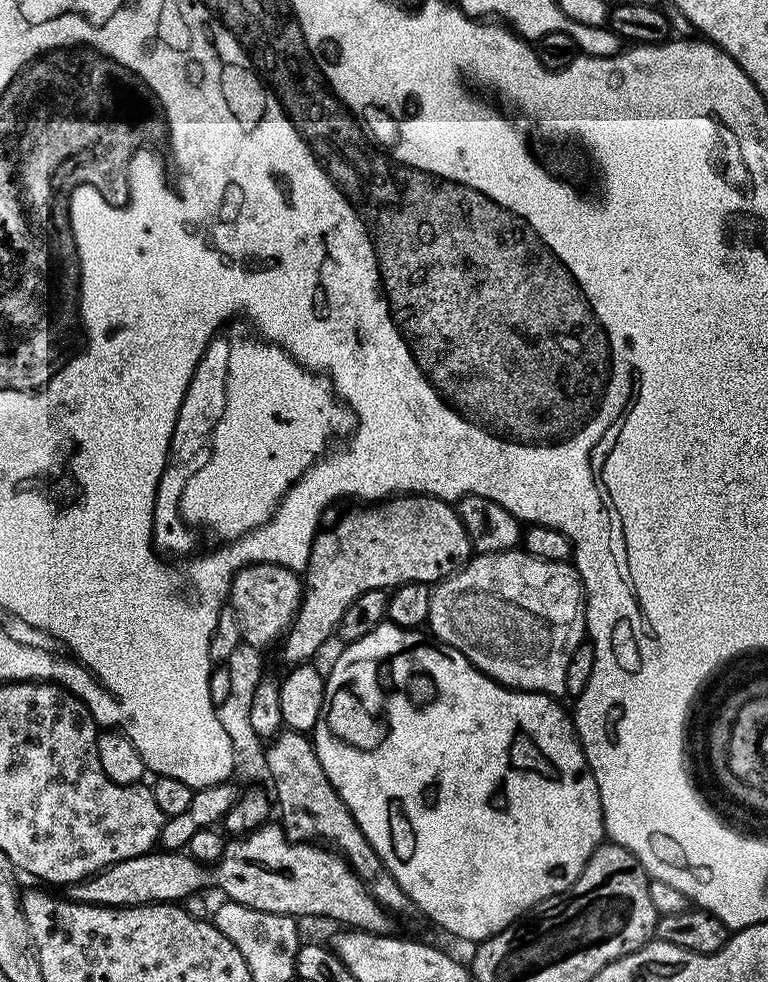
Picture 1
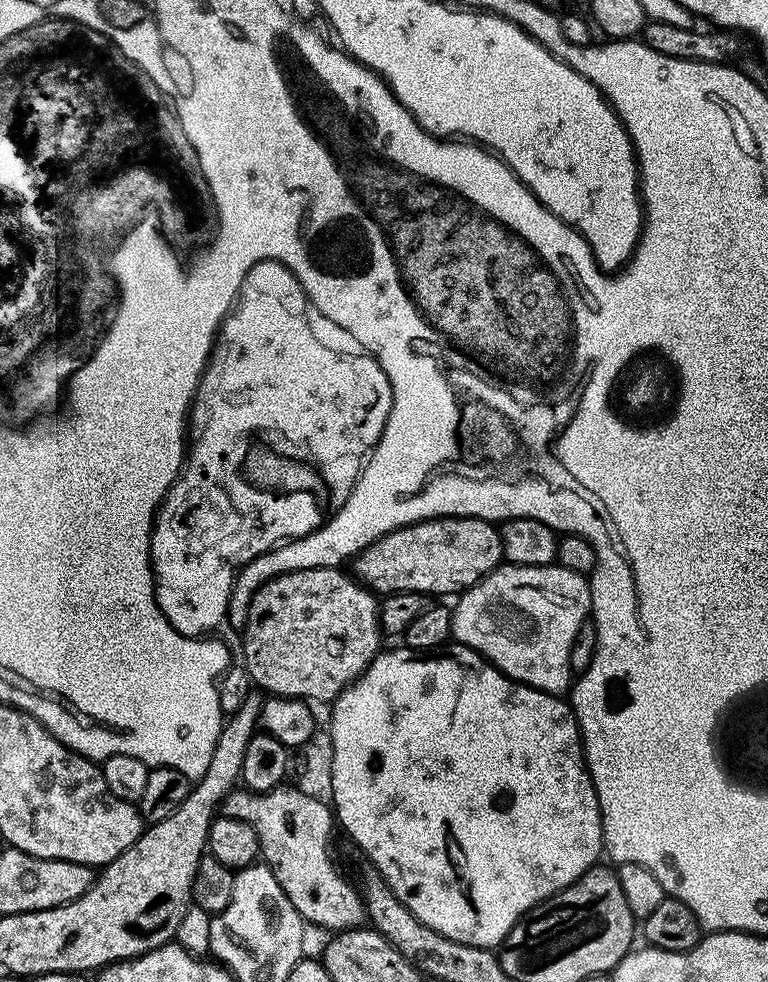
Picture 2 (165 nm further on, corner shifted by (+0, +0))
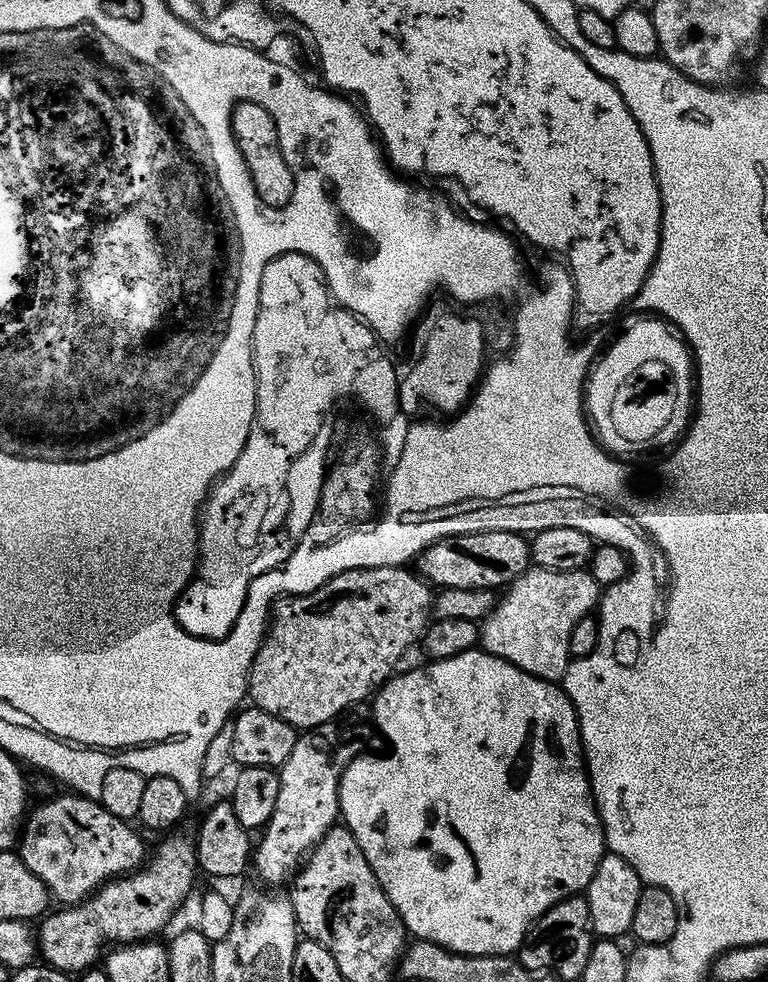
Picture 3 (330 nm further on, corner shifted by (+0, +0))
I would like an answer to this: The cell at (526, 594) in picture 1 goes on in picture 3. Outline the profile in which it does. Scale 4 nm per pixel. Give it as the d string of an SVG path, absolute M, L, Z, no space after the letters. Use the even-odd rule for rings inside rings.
M535 566L529 567L528 571L503 589L502 595L496 601L495 610L482 622L478 632L479 643L483 651L509 660L511 664L518 665L522 670L538 678L553 682L563 681L570 663L568 654L570 634L574 626L578 626L578 622L597 607L601 595L600 585L594 582L594 578L587 570L559 572Z

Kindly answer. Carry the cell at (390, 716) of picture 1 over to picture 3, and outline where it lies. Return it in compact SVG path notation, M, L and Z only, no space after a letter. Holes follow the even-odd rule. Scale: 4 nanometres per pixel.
M479 647L471 648L468 652L458 654L454 658L434 660L425 663L425 665L425 668L412 668L409 672L397 671L376 689L374 699L371 701L371 704L373 703L372 716L376 719L377 730L388 739L388 744L392 749L385 756L367 756L367 754L355 756L344 768L344 772L340 776L340 816L342 817L342 824L343 827L350 830L350 834L354 834L358 846L362 846L362 854L366 854L366 862L370 862L370 866L374 870L382 890L390 898L396 913L403 918L405 929L415 939L429 940L438 946L449 948L452 952L461 952L467 956L503 956L512 954L524 943L524 937L528 935L536 919L547 908L552 908L558 901L567 900L568 897L583 893L587 889L590 878L594 878L594 870L598 870L598 862L606 854L604 824L600 821L600 815L596 809L596 800L592 796L592 787L588 781L588 769L584 767L584 747L580 745L580 723L576 721L576 711L570 702L570 698L559 683L538 678L534 674L522 670L518 665L511 664L509 660L498 658L494 654L481 650Z

